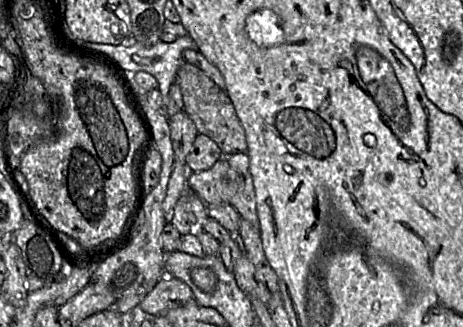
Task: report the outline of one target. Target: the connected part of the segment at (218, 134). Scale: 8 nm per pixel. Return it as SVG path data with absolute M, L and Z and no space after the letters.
M188 62L179 67L175 82L181 89L183 111L195 123L198 133L213 140L222 154L246 153L245 131L226 92L221 90L201 69Z

